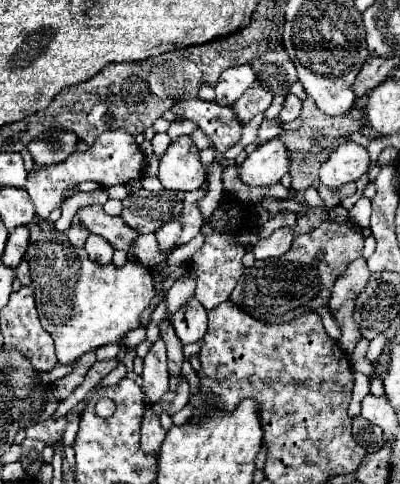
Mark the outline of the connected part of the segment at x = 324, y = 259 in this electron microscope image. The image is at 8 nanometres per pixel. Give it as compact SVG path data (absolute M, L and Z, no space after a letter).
M327 219L311 233L297 235L293 239L291 249L285 255L261 259L261 261L255 261L253 267L247 267L231 293L231 301L239 309L243 309L245 313L249 313L251 317L255 317L257 321L263 321L263 323L287 323L305 313L311 313L311 311L315 313L317 309L327 309L329 299L331 299L331 285L335 285L337 277L345 273L345 269L351 261L361 257L361 251L363 251L363 235L355 227Z

